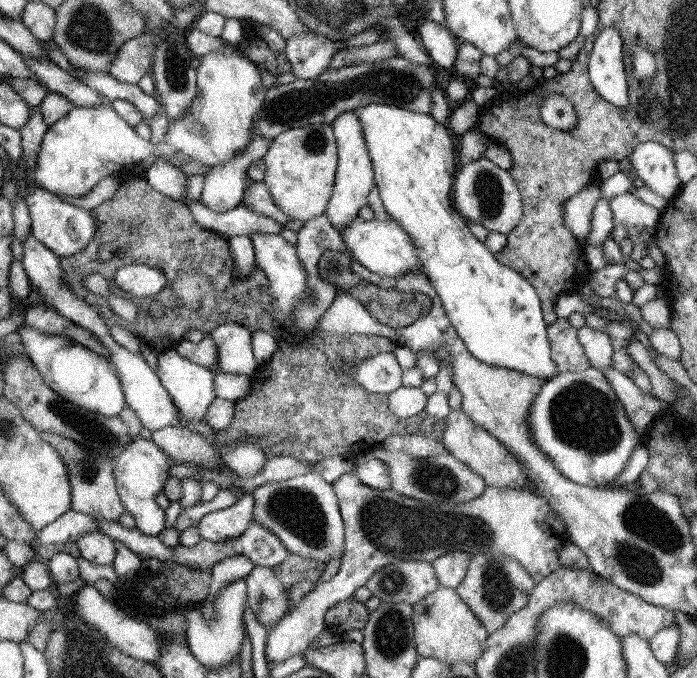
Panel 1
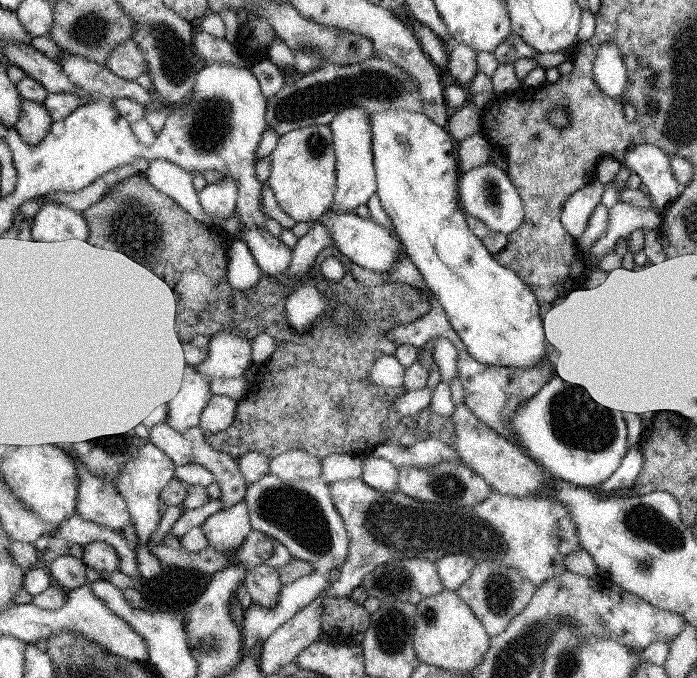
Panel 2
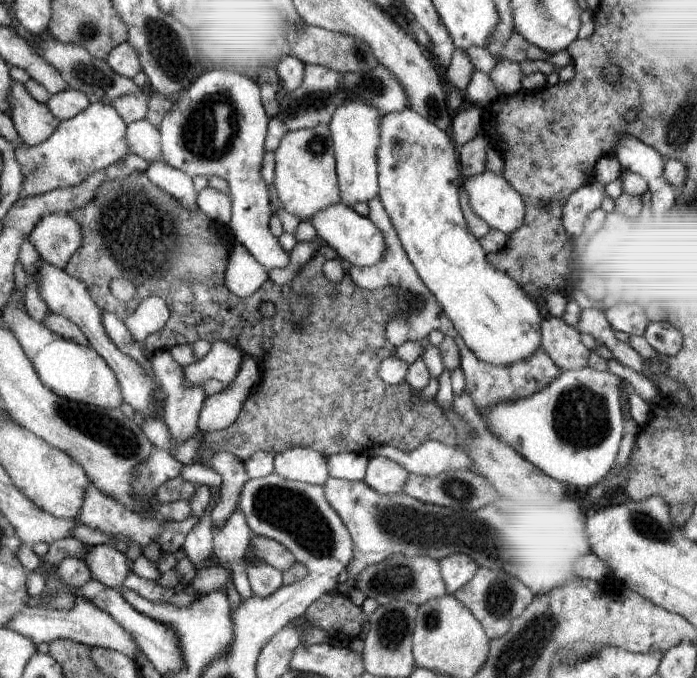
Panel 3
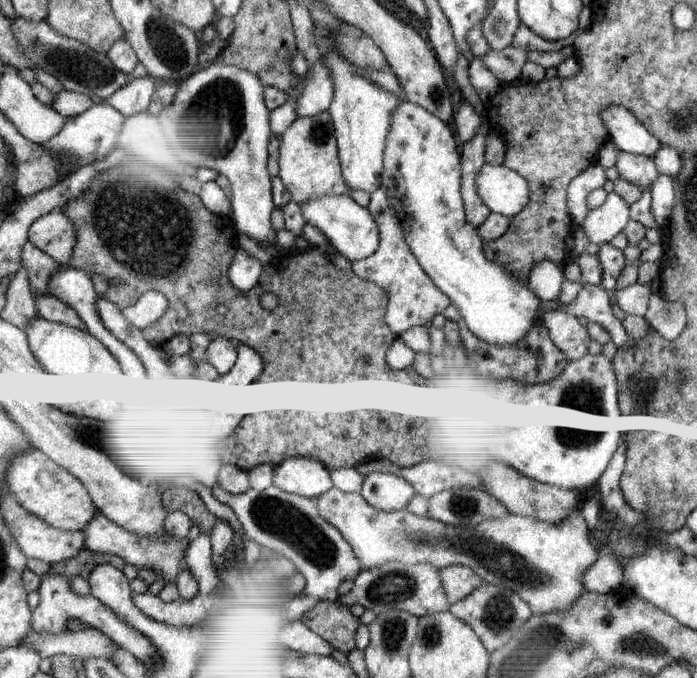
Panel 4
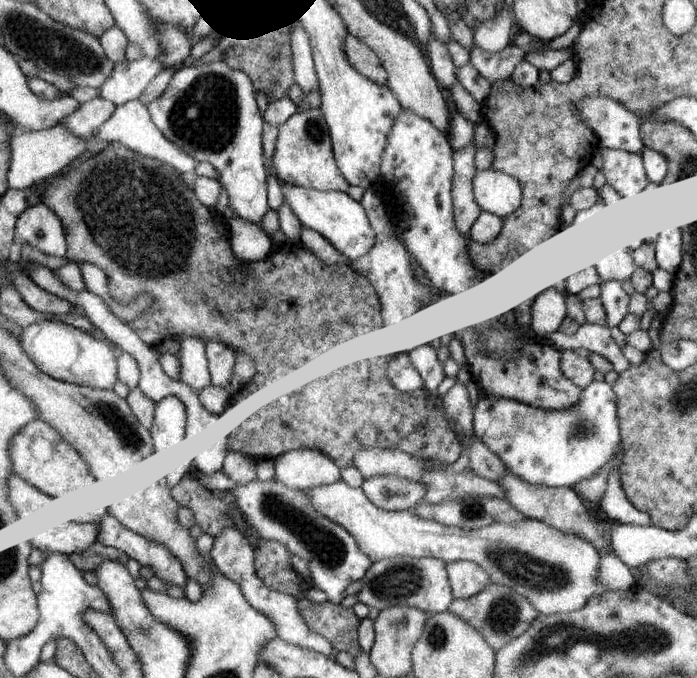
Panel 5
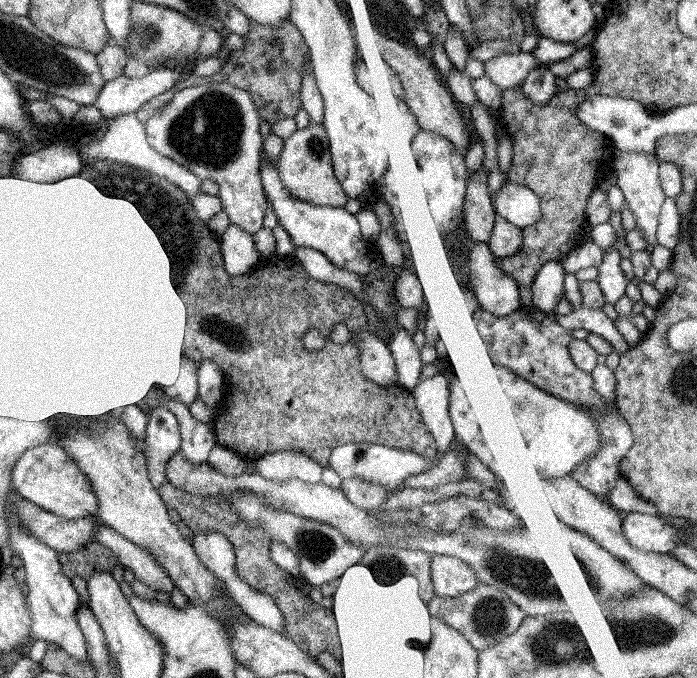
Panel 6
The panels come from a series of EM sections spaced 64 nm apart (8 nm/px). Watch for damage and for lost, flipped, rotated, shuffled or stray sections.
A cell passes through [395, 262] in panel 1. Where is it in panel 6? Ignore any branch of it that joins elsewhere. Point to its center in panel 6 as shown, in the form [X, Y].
[336, 233]

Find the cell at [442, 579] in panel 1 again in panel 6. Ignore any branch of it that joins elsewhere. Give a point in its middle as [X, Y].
[451, 577]

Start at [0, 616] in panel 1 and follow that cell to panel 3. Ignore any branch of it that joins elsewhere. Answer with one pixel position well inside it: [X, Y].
[85, 624]

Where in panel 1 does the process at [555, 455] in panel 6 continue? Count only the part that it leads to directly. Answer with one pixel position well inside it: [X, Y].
[576, 421]

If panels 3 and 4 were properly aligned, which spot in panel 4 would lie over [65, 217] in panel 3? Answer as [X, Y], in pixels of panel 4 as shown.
[66, 211]

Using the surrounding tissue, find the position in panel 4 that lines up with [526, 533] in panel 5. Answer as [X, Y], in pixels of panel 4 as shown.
[521, 535]

